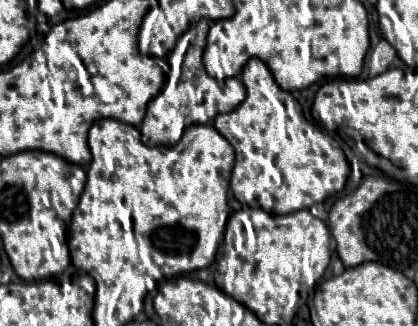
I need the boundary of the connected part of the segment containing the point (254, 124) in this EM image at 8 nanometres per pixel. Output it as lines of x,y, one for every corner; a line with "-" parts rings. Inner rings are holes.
252,57
252,61
248,61
248,65
242,71
242,82
246,89
244,101
234,111
218,115
214,119
214,127
230,141
230,145
236,151
236,163
230,177
230,189
234,197
241,204
260,207
274,215
284,215
308,209
314,203
320,203
326,197
342,191
350,173
350,165
344,151
331,134
317,124
306,121
299,102
291,93
277,85
266,63
258,57

